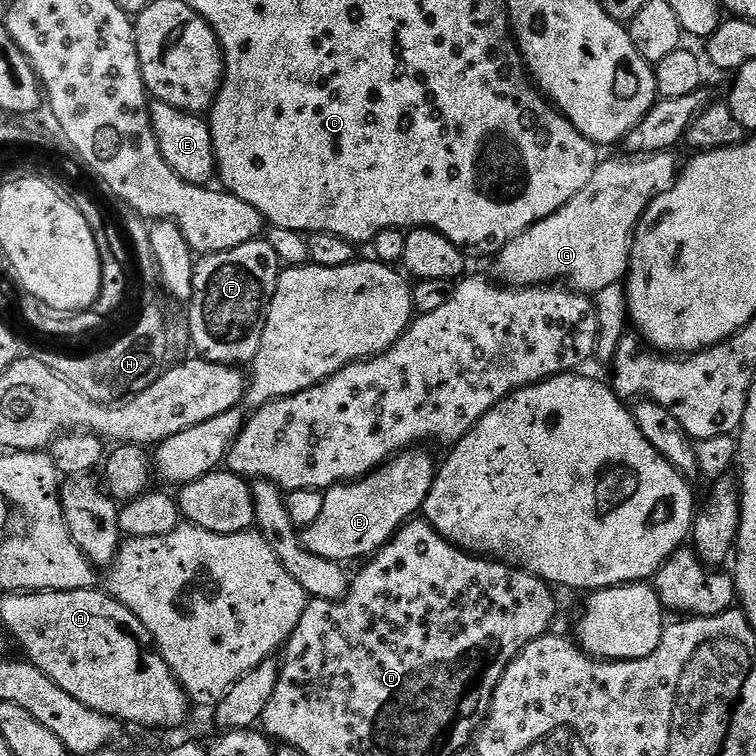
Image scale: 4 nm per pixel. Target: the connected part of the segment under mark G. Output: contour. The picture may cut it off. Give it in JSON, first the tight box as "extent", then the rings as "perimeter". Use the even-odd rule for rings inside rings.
{"extent":[494,151,678,294],"perimeter":[[[671,151],[653,152],[645,155],[643,158],[628,158],[632,160],[604,160],[601,159],[597,163],[594,170],[594,178],[590,178],[590,182],[586,182],[586,186],[582,186],[582,190],[578,190],[578,194],[574,194],[574,198],[570,198],[570,202],[566,202],[566,206],[562,206],[554,214],[550,214],[544,220],[531,224],[526,231],[518,234],[518,238],[514,238],[501,252],[496,253],[494,263],[496,263],[495,279],[504,286],[519,286],[521,288],[534,288],[537,286],[548,286],[553,282],[563,282],[571,291],[581,294],[595,294],[600,290],[604,290],[606,286],[614,286],[621,283],[628,274],[628,255],[632,252],[632,238],[636,230],[637,224],[644,211],[648,209],[652,200],[660,195],[660,193],[670,190],[675,184],[678,175],[678,163],[672,157]]]}

